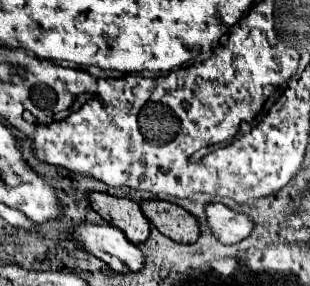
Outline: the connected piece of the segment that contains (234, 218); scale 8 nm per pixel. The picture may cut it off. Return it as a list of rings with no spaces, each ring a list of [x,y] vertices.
[[[210,203],[206,207],[206,219],[212,235],[224,245],[240,243],[252,233],[254,227],[254,223],[244,213],[232,211],[222,203]]]

